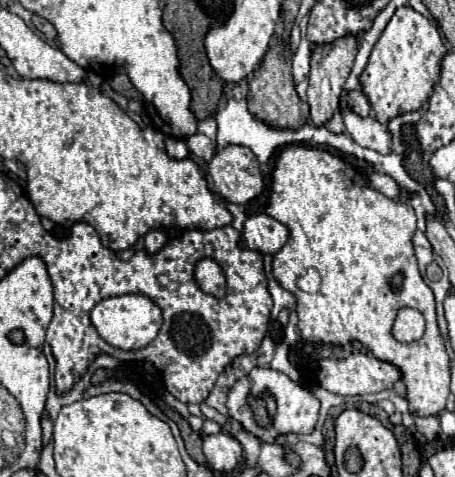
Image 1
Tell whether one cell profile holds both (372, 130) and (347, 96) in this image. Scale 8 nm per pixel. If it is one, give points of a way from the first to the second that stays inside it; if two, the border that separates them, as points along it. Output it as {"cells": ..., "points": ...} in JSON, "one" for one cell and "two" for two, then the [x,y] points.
{"cells":"two","points":[[340,109],[343,109],[343,107],[349,107],[350,109],[352,109],[352,111],[358,113],[361,117],[364,118],[367,118],[372,114]]}

